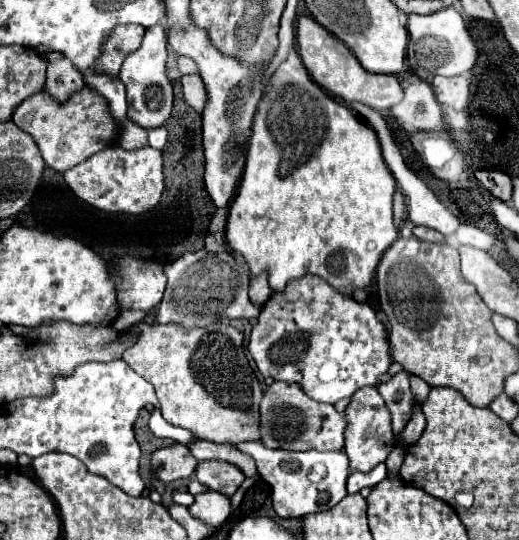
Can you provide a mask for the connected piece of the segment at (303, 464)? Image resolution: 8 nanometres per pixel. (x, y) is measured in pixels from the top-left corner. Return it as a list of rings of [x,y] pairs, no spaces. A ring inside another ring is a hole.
[[[247,441],[239,443],[237,449],[241,449],[245,455],[253,457],[259,469],[262,481],[270,487],[270,495],[273,497],[273,509],[283,519],[301,519],[311,513],[321,513],[331,507],[335,507],[345,495],[345,481],[349,475],[349,461],[343,451],[279,451],[279,449],[267,449],[259,441]]]

